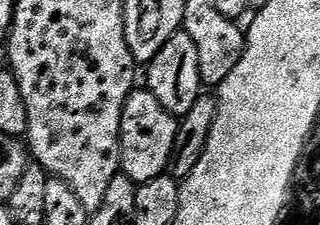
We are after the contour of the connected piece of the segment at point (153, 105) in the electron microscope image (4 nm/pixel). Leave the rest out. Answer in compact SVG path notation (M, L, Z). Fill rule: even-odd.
M148 88L134 89L133 95L125 101L121 121L121 169L134 182L140 184L155 180L170 169L177 149L178 119Z

